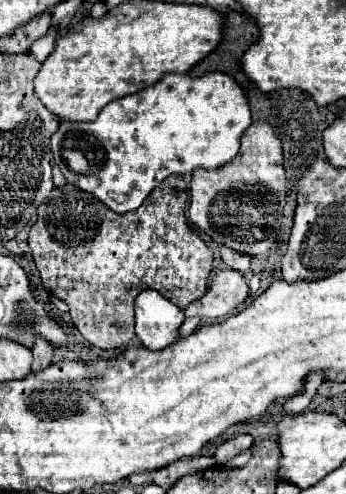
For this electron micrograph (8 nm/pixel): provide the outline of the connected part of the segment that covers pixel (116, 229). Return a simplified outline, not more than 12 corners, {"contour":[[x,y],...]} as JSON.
{"contour":[[184,176],[116,214],[54,188],[28,246],[90,344],[134,342],[134,300],[204,296],[214,256]]}

